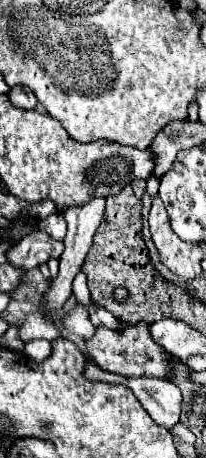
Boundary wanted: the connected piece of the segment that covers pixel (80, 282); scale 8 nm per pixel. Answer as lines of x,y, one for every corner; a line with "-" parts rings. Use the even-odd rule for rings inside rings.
82,271
74,277
74,295
76,295
78,303
82,303
84,307
90,305
90,291
86,287
86,275

